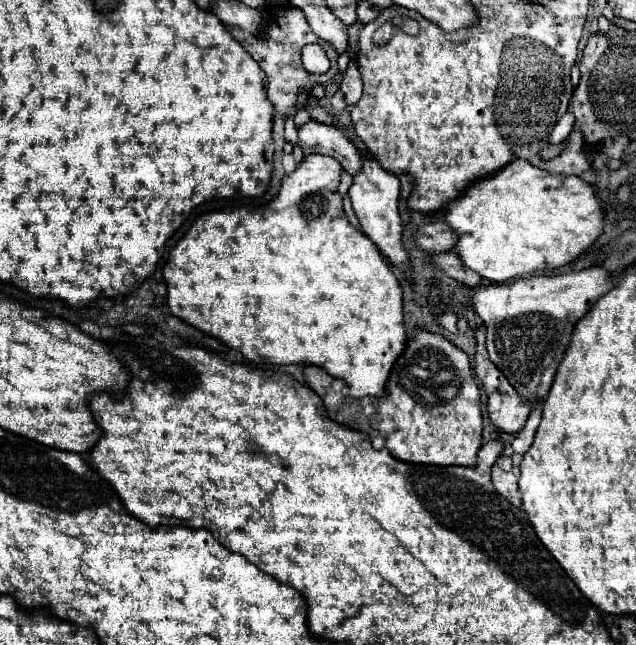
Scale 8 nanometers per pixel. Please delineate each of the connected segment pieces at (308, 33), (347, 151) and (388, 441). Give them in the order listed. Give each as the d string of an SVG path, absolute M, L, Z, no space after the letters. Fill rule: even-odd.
M291 7L285 15L277 17L277 21L271 23L271 27L263 33L263 37L261 37L261 33L259 33L257 37L251 37L249 33L237 31L237 29L233 29L233 27L229 27L229 31L231 31L233 37L247 49L247 53L251 51L251 57L253 57L253 59L259 63L259 67L265 71L267 83L269 83L269 85L267 85L269 101L275 105L275 109L277 109L283 117L287 117L287 115L291 113L291 109L293 109L293 105L295 105L297 91L299 91L301 87L311 89L315 83L323 83L323 81L331 79L335 73L339 72L337 51L333 49L333 45L327 43L327 41L323 41L323 39L319 39L319 37L311 31L311 27L307 25L307 21L305 21L305 17L301 15L301 11L297 11L295 7ZM307 43L317 43L317 45L321 45L321 47L325 49L325 53L327 53L327 57L329 57L331 61L331 66L327 73L315 75L315 73L309 73L309 71L303 67L301 49L303 49L303 45L307 45Z
M307 121L297 129L299 147L305 155L323 153L333 155L345 171L355 175L361 167L361 157L357 155L357 147L347 141L333 125L321 121Z
M415 329L391 369L383 397L355 399L349 395L345 381L333 379L315 365L305 367L305 381L321 395L333 421L367 431L375 449L385 447L393 457L409 463L465 467L477 463L477 451L483 441L479 387L473 379L469 357L443 335Z

